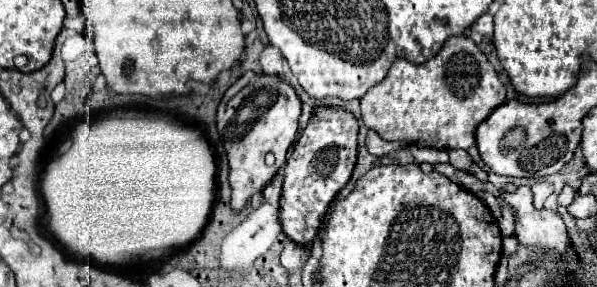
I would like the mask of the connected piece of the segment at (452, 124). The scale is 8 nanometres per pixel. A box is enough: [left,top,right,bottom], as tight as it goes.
[361,36,505,150]

